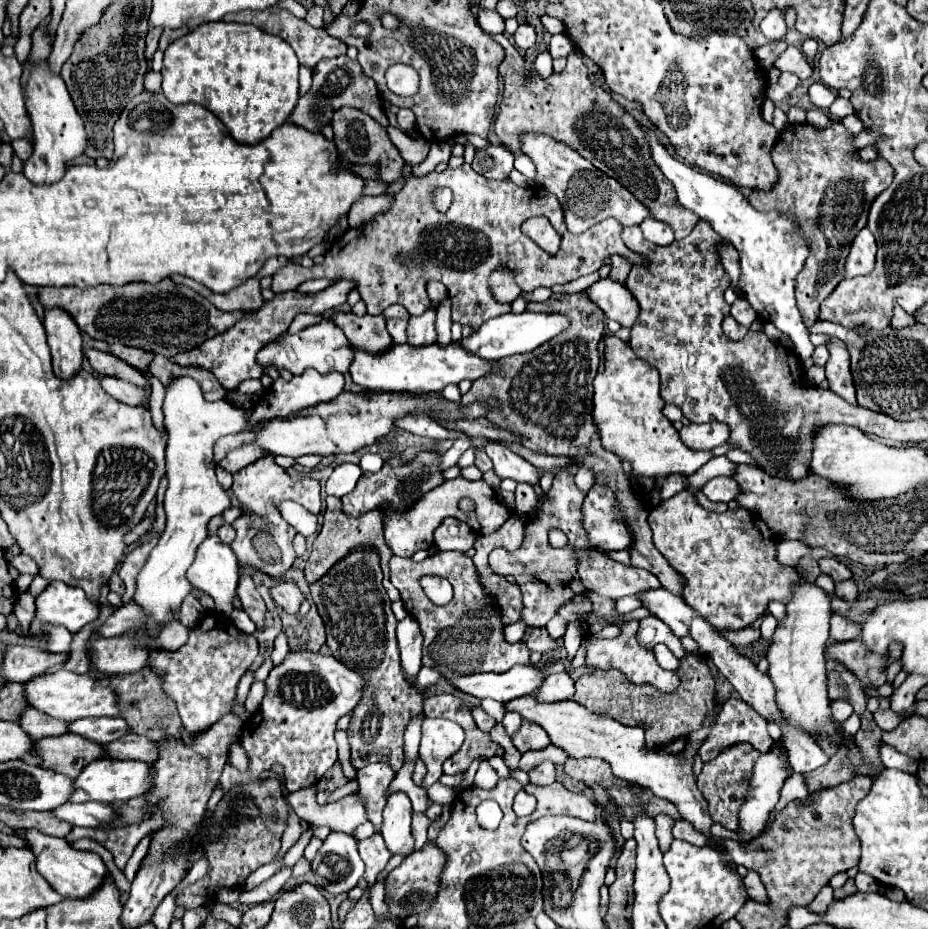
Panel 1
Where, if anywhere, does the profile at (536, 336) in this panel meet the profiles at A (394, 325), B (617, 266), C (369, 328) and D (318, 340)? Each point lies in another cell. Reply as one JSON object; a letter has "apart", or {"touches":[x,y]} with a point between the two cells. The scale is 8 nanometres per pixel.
{"A":"apart","B":"apart","C":"apart","D":"apart"}

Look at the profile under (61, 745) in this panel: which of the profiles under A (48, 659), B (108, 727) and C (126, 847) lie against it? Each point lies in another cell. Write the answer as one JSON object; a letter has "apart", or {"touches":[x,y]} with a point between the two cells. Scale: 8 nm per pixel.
{"A":"apart","B":{"touches":[84,737]},"C":"apart"}

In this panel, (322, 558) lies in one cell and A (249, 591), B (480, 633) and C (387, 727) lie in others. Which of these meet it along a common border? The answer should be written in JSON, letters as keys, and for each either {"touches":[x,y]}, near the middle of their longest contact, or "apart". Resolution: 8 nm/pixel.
{"A":"apart","B":{"touches":[390,578]},"C":{"touches":[380,565]}}

